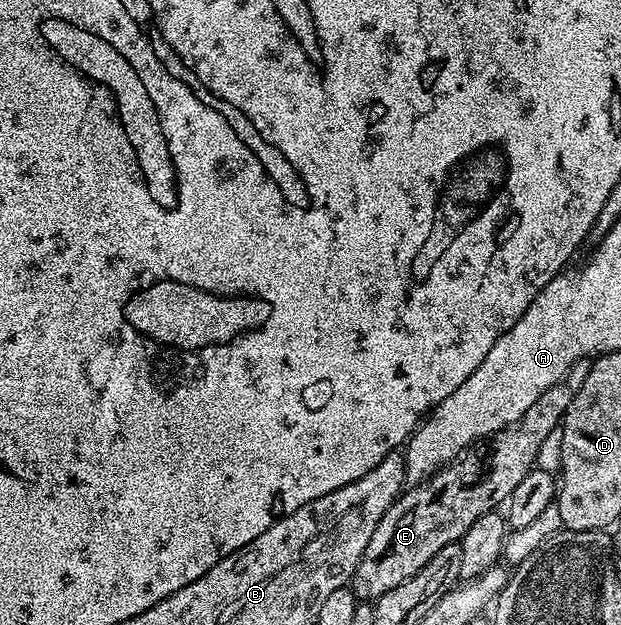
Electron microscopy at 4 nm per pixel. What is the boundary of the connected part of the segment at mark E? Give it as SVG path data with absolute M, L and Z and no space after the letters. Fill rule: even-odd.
M591 362L573 363L565 376L555 381L555 385L551 385L551 389L547 389L547 393L543 393L543 397L539 397L539 401L535 401L535 405L531 405L527 413L523 413L520 421L499 429L484 441L474 442L473 446L465 448L460 457L429 476L424 483L410 486L398 495L389 511L383 513L379 525L375 525L375 533L371 533L371 541L367 541L367 549L351 580L358 600L375 601L383 593L395 589L395 585L403 585L403 581L415 577L415 573L419 573L419 569L423 569L423 565L427 565L427 561L431 561L431 557L435 557L435 553L439 553L443 545L460 543L467 529L471 529L471 525L475 525L475 521L479 521L483 513L498 510L508 500L509 495L515 493L515 485L519 485L519 481L523 481L523 477L537 467L543 441L547 441L551 429L561 426L561 418L567 413L571 401L575 401L575 393L579 393L587 373L591 373Z

